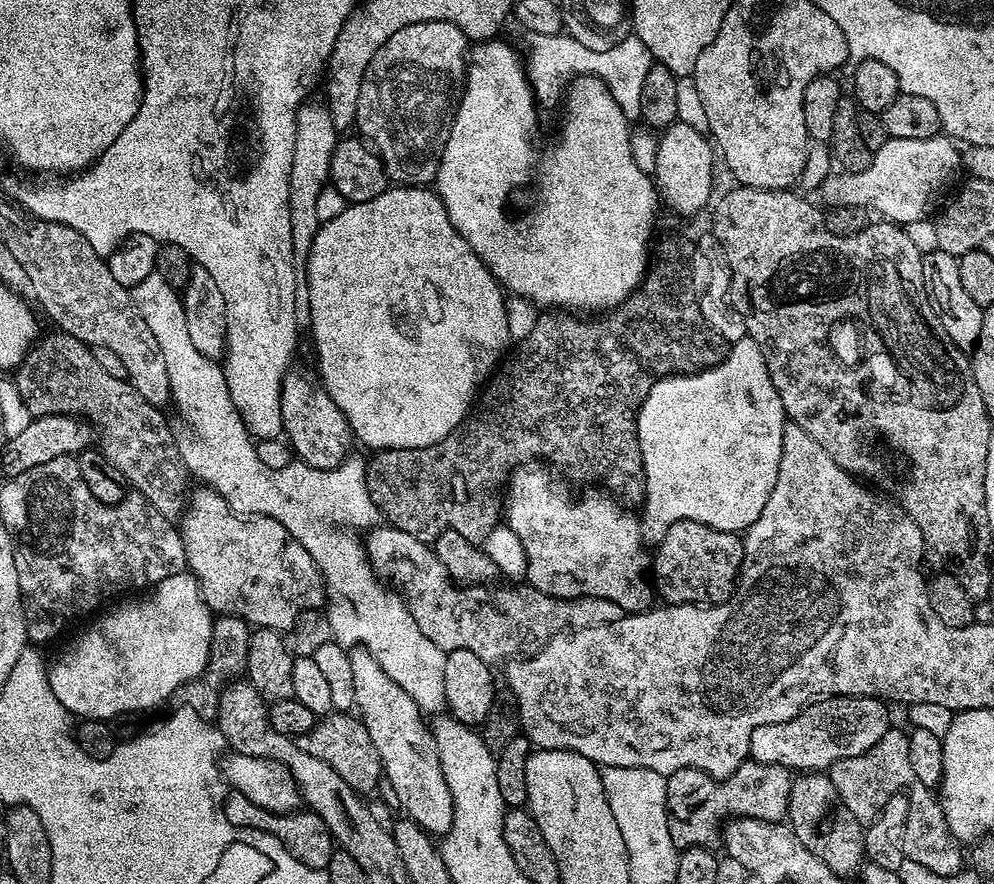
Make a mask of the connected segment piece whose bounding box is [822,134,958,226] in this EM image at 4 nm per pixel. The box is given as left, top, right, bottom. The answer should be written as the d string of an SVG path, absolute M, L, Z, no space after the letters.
M941 134L934 138L925 140L893 140L889 138L884 145L872 154L872 161L861 173L849 175L845 184L840 184L836 188L835 179L829 178L822 185L825 205L832 206L839 200L840 204L857 204L860 208L867 208L881 212L885 221L907 226L919 220L925 219L929 215L928 207L940 196L940 191L948 184L948 179L952 176L952 171L958 168L958 156L948 149L950 140L947 135Z

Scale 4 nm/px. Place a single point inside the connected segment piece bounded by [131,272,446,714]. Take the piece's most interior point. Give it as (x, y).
(318, 503)

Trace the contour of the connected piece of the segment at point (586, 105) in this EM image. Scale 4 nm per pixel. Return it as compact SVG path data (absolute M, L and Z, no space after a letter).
M493 38L491 40L486 40L483 42L476 42L471 45L470 51L466 57L466 75L463 77L464 80L464 93L459 93L458 103L454 108L454 115L452 118L452 127L448 130L448 141L446 142L446 150L442 154L442 158L440 159L440 165L438 166L438 170L436 171L436 179L434 181L434 191L437 196L439 196L440 201L444 203L446 206L446 214L450 214L450 222L454 222L454 226L458 230L458 234L462 234L462 238L466 238L466 242L470 246L470 250L474 250L474 254L478 254L478 258L482 258L482 262L490 271L492 272L492 277L499 282L500 287L507 290L513 297L524 297L525 300L529 300L532 304L536 306L541 306L541 304L545 304L545 309L548 310L560 310L556 308L569 308L569 313L572 314L604 314L609 310L615 309L617 306L624 303L626 297L632 294L632 290L630 288L631 283L635 281L635 275L640 273L640 246L642 244L642 238L645 236L645 226L647 222L651 219L651 212L654 207L658 204L658 193L657 187L654 183L653 177L644 173L642 170L638 168L634 164L634 160L631 158L631 142L629 140L630 137L630 120L624 116L623 112L616 104L614 97L611 96L610 90L605 86L603 81L601 81L598 77L593 75L579 75L575 79L571 81L567 85L566 88L566 98L568 96L568 101L564 104L564 125L560 128L560 137L556 140L556 145L552 148L552 156L548 156L544 160L544 165L540 168L540 181L537 182L536 188L540 191L540 197L536 200L536 205L533 206L532 209L529 210L525 216L520 216L515 220L514 217L508 216L508 191L511 190L515 184L520 184L524 179L527 178L528 175L532 172L532 163L536 160L536 148L532 145L532 131L536 128L536 108L538 109L537 101L534 99L533 88L531 86L529 77L526 75L525 65L522 63L522 56L515 52L514 49L511 48L510 45L507 44L506 41L500 40L501 38Z

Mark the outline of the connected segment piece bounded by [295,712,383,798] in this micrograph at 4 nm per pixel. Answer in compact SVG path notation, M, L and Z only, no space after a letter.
M337 712L328 715L319 719L306 735L295 737L296 745L303 753L326 762L357 795L368 798L381 784L383 775L381 759L378 758L378 750L374 748L369 730L357 715Z

